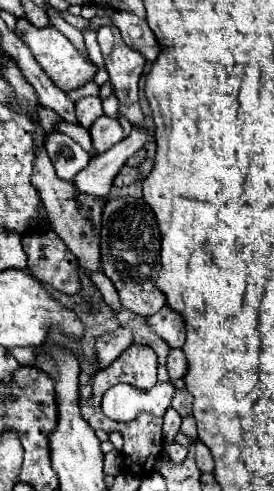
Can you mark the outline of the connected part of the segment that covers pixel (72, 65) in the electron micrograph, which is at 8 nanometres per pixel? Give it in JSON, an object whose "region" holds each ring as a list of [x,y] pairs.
{"region":[[[18,19],[18,23],[16,23],[16,35],[18,35],[20,39],[24,39],[24,43],[28,43],[28,47],[32,49],[36,61],[44,67],[44,71],[50,75],[50,79],[54,79],[54,83],[62,87],[62,91],[78,89],[78,87],[82,87],[82,85],[86,85],[88,81],[94,79],[98,67],[96,67],[88,57],[84,57],[84,55],[68,41],[68,37],[64,37],[56,27],[48,25],[48,27],[44,27],[44,29],[38,29],[38,27],[34,27],[28,19]]]}

